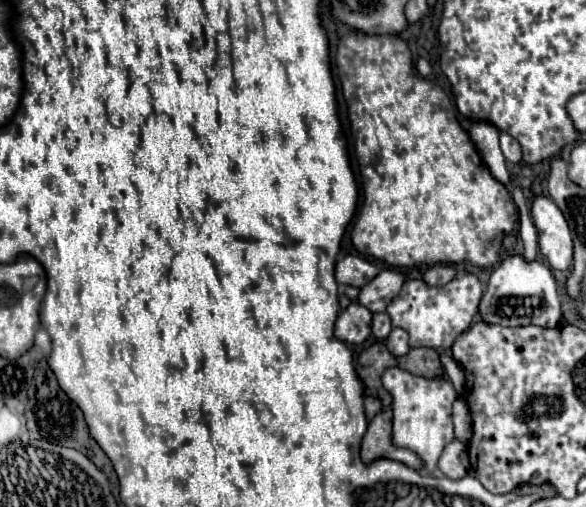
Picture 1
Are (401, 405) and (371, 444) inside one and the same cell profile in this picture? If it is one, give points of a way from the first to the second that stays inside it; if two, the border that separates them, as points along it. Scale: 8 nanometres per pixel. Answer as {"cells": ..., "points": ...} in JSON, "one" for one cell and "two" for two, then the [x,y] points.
{"cells":"two","points":[[391,408],[393,411],[392,441],[394,445],[411,449],[414,453],[417,453],[426,466],[425,473]]}

